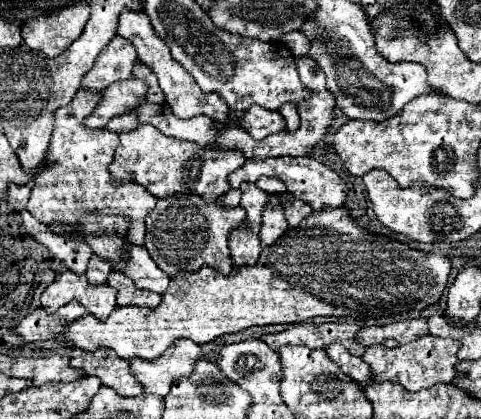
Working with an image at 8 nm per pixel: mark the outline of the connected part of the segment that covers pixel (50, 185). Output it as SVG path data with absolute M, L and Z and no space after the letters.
M80 87L66 107L54 113L54 135L46 153L46 163L34 179L32 195L28 201L28 211L42 223L60 221L74 225L82 213L120 213L128 215L132 227L128 229L128 239L134 245L144 245L144 217L154 209L156 197L146 191L146 187L134 181L112 181L108 165L114 161L114 149L118 147L118 135L106 129L86 127L84 121L102 101L100 91L90 91Z

